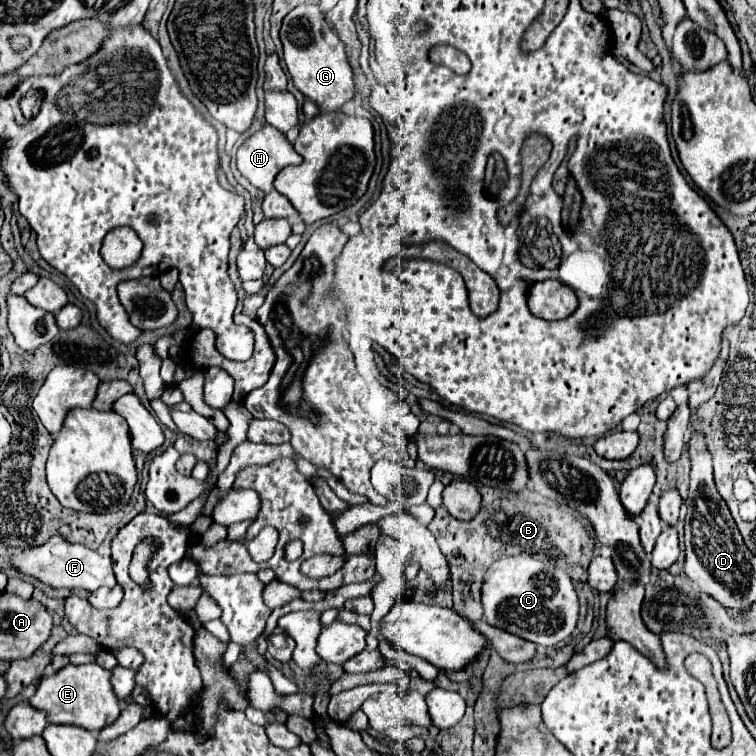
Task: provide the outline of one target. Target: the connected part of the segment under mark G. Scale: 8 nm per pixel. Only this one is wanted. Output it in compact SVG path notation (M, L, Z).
M300 4L284 18L280 38L284 44L284 62L292 76L294 86L316 106L320 112L334 112L354 96L354 80L350 64L346 62L344 44L328 28L324 14L314 4Z

